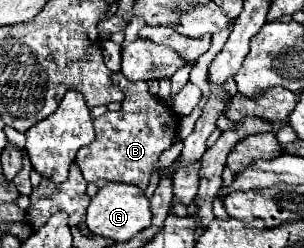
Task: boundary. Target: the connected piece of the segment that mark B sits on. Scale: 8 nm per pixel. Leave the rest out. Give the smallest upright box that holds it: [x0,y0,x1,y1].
[77,72,179,188]

